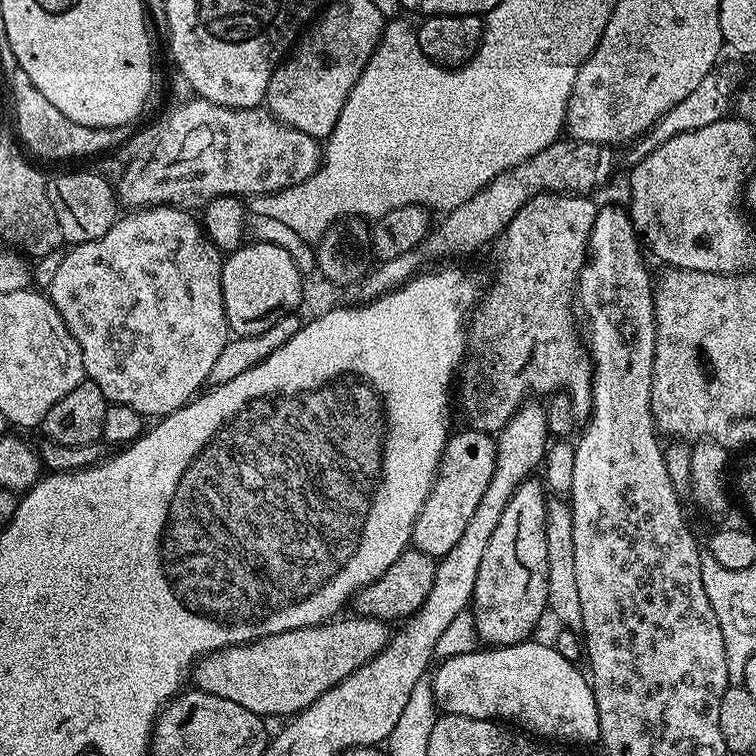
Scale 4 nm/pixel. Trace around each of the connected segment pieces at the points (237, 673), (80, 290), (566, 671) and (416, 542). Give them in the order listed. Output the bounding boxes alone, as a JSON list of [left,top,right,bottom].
[[191,614,390,718],[46,204,230,418],[430,638,600,745],[411,431,495,558]]

